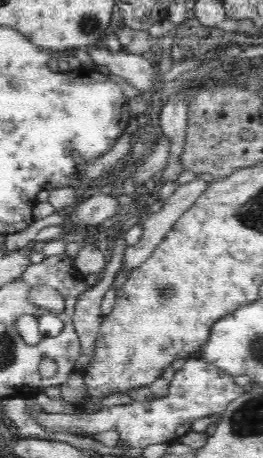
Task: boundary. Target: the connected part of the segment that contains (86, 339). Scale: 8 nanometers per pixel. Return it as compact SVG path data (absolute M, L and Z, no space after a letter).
M120 230L113 245L111 259L104 268L98 282L85 290L78 297L73 323L79 334L79 342L83 354L77 358L75 368L77 372L84 373L89 365L89 357L93 355L94 344L97 340L99 326L103 320L102 306L104 295L111 289L116 274L119 273L123 263L124 252L128 246Z

